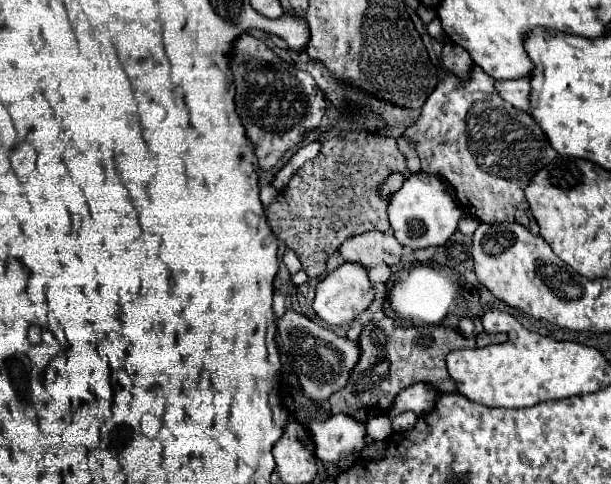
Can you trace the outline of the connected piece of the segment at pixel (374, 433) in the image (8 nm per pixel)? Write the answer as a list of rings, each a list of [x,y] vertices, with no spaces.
[[[377,415],[377,417],[369,419],[365,427],[367,430],[366,436],[371,442],[385,441],[393,433],[387,415]]]

